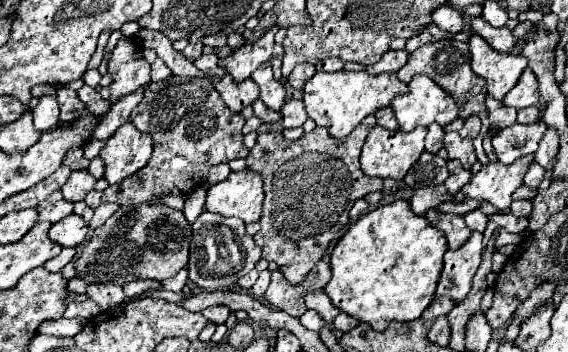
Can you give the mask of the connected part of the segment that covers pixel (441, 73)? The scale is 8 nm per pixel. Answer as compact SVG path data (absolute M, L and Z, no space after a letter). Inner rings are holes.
M440 40L440 42L424 44L418 50L414 50L410 54L408 62L398 70L398 76L404 82L408 82L414 74L424 74L424 76L432 78L442 90L446 90L456 100L460 118L468 118L472 114L478 114L480 120L484 122L484 128L486 128L486 124L488 124L488 112L486 112L486 104L484 104L486 94L482 94L486 90L486 84L484 84L484 78L480 78L472 72L468 60L470 60L470 56L468 56L468 44L466 42Z

